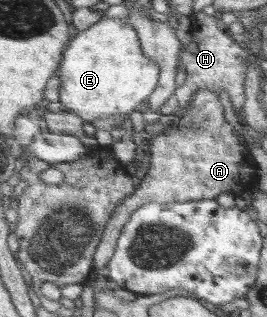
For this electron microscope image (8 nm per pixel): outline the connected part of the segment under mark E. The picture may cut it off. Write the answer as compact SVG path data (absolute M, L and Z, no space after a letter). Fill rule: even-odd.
M107 19L91 25L69 43L58 71L59 104L75 112L84 123L118 113L131 113L159 85L160 67L145 55L137 30L123 19Z

